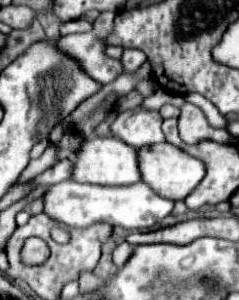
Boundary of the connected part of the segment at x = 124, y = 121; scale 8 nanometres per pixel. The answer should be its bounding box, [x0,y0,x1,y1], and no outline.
[110,107,164,149]

